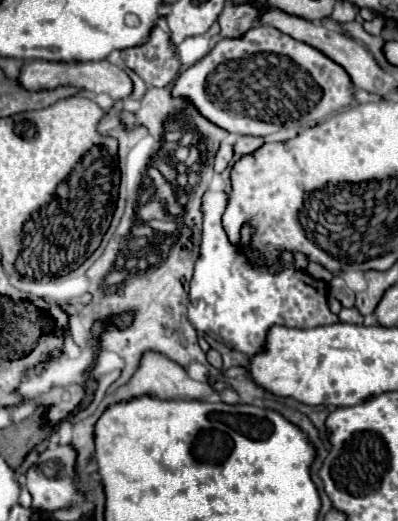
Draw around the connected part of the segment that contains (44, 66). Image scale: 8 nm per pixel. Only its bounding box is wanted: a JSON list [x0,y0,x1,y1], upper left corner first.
[20,60,132,100]

